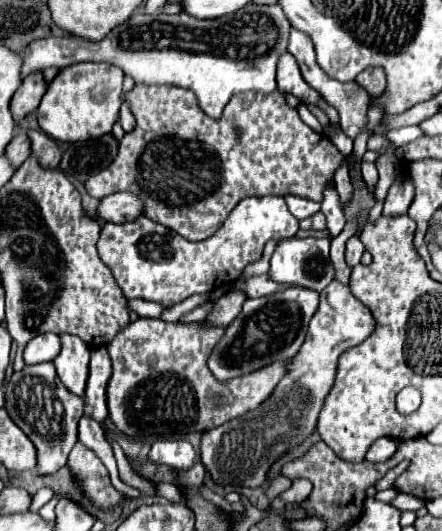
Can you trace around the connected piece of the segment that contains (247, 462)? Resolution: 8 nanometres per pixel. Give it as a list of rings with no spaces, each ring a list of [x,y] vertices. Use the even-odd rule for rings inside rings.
[[[333,280],[321,292],[321,304],[311,318],[307,338],[299,354],[287,366],[285,376],[275,386],[273,394],[241,418],[225,422],[213,430],[205,430],[201,438],[201,464],[219,486],[233,488],[261,488],[267,484],[269,468],[289,450],[303,444],[305,438],[317,428],[317,414],[325,394],[333,388],[337,370],[337,358],[361,344],[375,330],[375,318],[371,310],[361,304],[349,290],[347,284]]]

